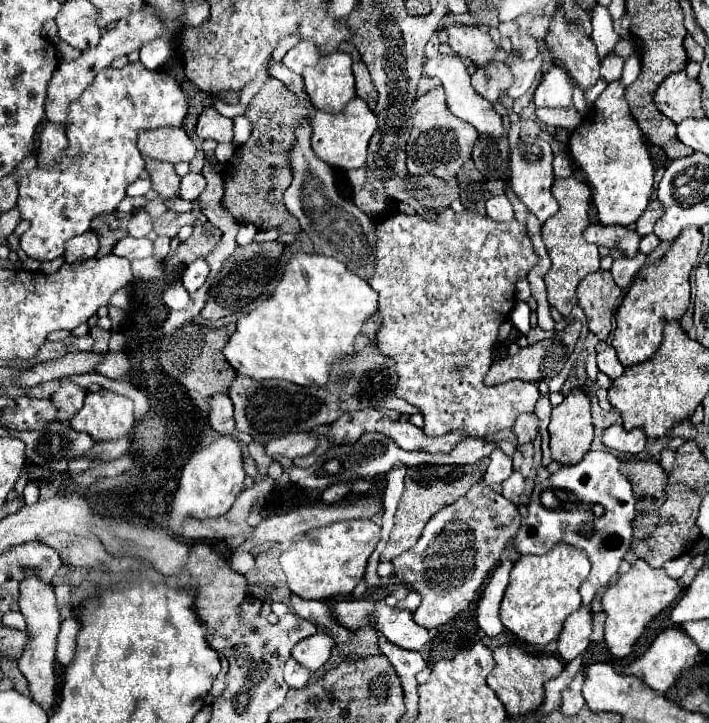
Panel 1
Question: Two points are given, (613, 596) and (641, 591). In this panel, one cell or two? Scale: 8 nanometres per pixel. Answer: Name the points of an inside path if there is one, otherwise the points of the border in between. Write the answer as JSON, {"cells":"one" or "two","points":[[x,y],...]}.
{"cells":"one","points":[[627,594]]}

